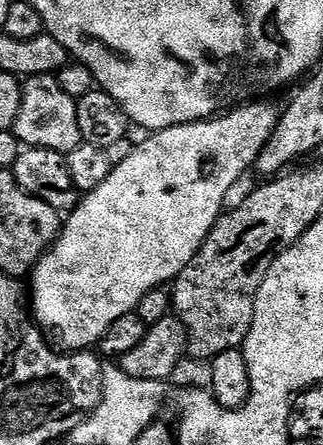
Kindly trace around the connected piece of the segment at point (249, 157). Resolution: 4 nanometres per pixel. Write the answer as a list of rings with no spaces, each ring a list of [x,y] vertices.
[[[246,102],[240,105],[239,110],[226,111],[223,118],[197,120],[191,126],[168,128],[152,137],[153,144],[138,143],[131,158],[127,162],[123,162],[119,168],[115,168],[103,186],[99,186],[95,192],[88,193],[87,198],[82,199],[79,206],[74,208],[71,214],[64,217],[63,231],[57,236],[56,245],[41,257],[41,263],[31,273],[31,281],[33,280],[31,315],[34,321],[39,322],[42,329],[47,330],[47,340],[50,345],[56,346],[66,354],[92,349],[99,344],[107,332],[107,328],[113,322],[118,321],[128,312],[136,313],[143,294],[176,280],[177,275],[187,266],[187,262],[191,262],[191,258],[195,258],[195,254],[203,246],[207,234],[216,226],[217,219],[221,217],[223,209],[226,207],[225,199],[228,198],[229,191],[240,182],[241,175],[248,168],[250,171],[256,165],[267,138],[271,138],[275,126],[280,122],[282,109],[276,108],[273,104],[265,103],[269,102]]]

